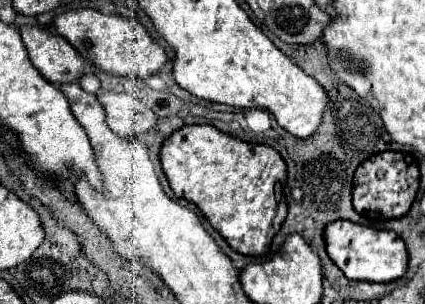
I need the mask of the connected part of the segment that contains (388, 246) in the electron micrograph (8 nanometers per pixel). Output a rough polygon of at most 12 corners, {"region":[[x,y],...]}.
{"region":[[328,224],[328,256],[350,280],[388,284],[408,270],[390,230]]}

